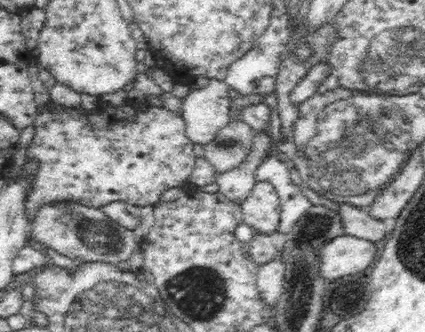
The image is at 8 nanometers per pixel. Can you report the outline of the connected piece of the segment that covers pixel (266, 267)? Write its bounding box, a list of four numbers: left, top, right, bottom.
[258,252,285,312]

